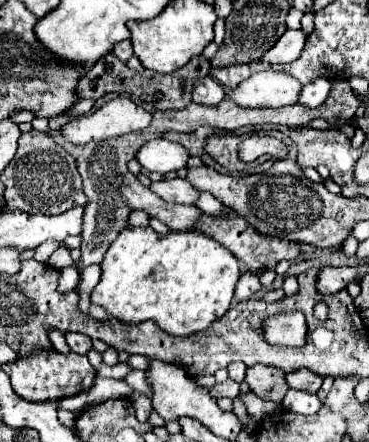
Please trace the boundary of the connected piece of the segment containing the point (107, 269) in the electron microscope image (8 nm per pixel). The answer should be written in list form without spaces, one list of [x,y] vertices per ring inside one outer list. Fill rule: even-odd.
[[[127,226],[117,240],[109,246],[105,260],[101,262],[101,280],[91,292],[91,302],[103,306],[117,320],[127,324],[139,324],[155,320],[157,326],[173,336],[189,336],[193,332],[207,330],[213,320],[223,316],[235,292],[235,284],[241,278],[239,264],[227,248],[215,244],[201,232],[169,232],[157,234],[151,226],[133,228]]]

